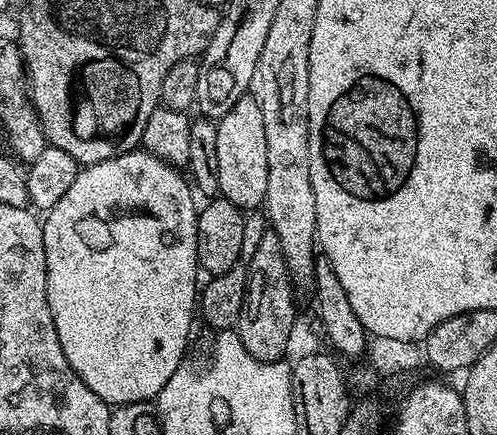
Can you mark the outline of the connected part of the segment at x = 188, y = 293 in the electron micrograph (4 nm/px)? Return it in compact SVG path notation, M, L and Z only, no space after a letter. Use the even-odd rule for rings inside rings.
M135 150L125 152L116 158L108 158L99 164L85 165L79 171L76 182L68 186L64 198L56 202L42 220L44 234L44 250L46 251L46 281L48 282L48 306L52 310L52 322L56 322L56 334L60 338L60 346L64 350L64 358L76 370L76 374L92 390L92 394L100 397L104 403L117 406L135 404L141 400L153 401L164 390L168 378L176 374L176 370L187 359L186 347L190 344L190 323L196 320L196 305L200 300L200 265L198 263L198 213L199 205L194 205L195 189L185 175L182 176L173 164L165 164L151 152Z

